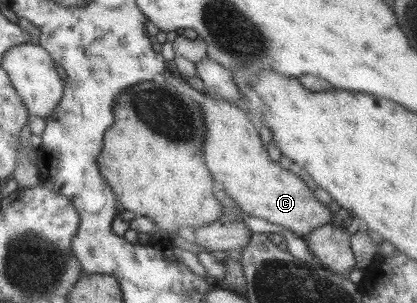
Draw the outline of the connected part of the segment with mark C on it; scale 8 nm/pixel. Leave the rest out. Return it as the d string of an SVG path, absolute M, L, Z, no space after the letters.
M206 90L199 103L203 115L204 166L210 172L216 186L232 199L242 210L252 217L266 219L268 223L282 226L296 236L306 237L320 225L333 223L334 214L314 197L298 175L282 169L279 163L272 162L262 147L258 130L236 104Z

